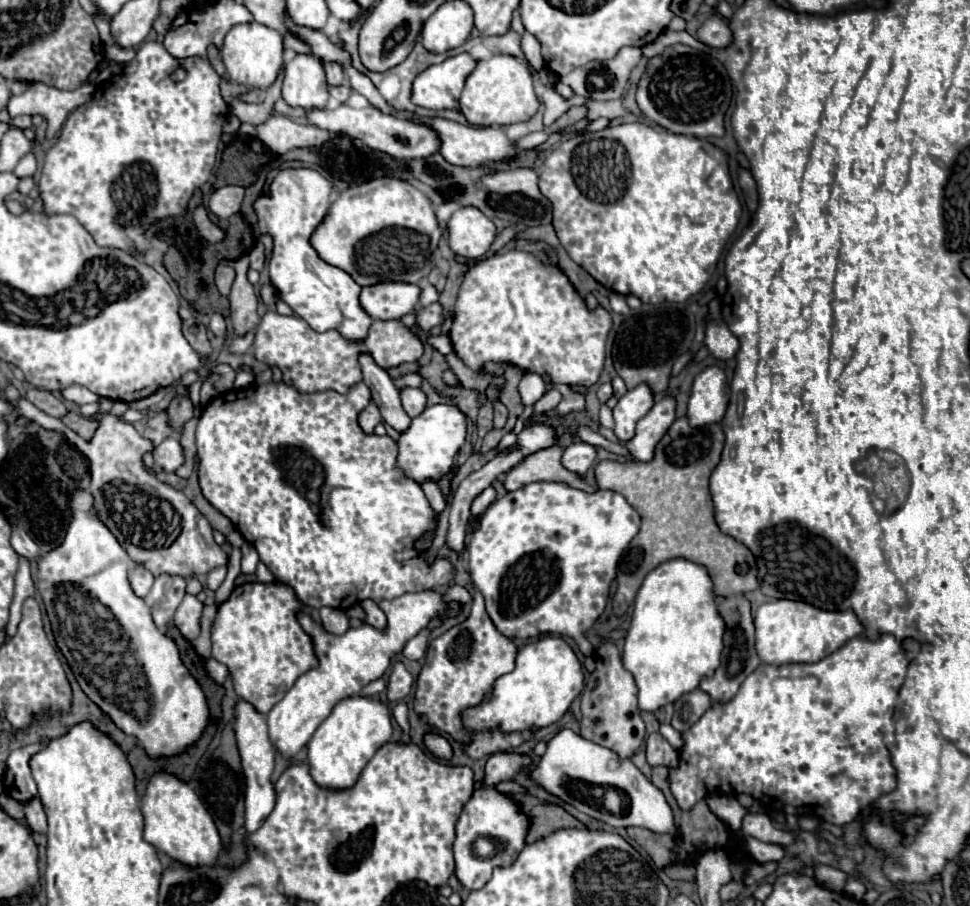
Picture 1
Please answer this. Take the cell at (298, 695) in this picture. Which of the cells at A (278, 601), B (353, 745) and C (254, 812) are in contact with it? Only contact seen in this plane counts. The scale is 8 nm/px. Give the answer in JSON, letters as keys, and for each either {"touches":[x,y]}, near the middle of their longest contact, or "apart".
{"A":{"touches":[304,671]},"B":{"touches":[329,715]},"C":{"touches":[268,734]}}

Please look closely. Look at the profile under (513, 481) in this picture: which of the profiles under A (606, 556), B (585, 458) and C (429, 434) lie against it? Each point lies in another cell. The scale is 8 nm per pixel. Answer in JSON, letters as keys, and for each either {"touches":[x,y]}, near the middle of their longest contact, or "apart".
{"A":{"touches":[554,481]},"B":{"touches":[567,467]},"C":"apart"}

